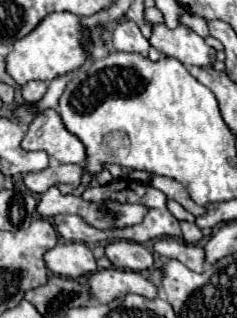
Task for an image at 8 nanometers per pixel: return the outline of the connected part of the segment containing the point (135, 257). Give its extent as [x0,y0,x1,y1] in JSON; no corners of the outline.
[105,241,153,271]

